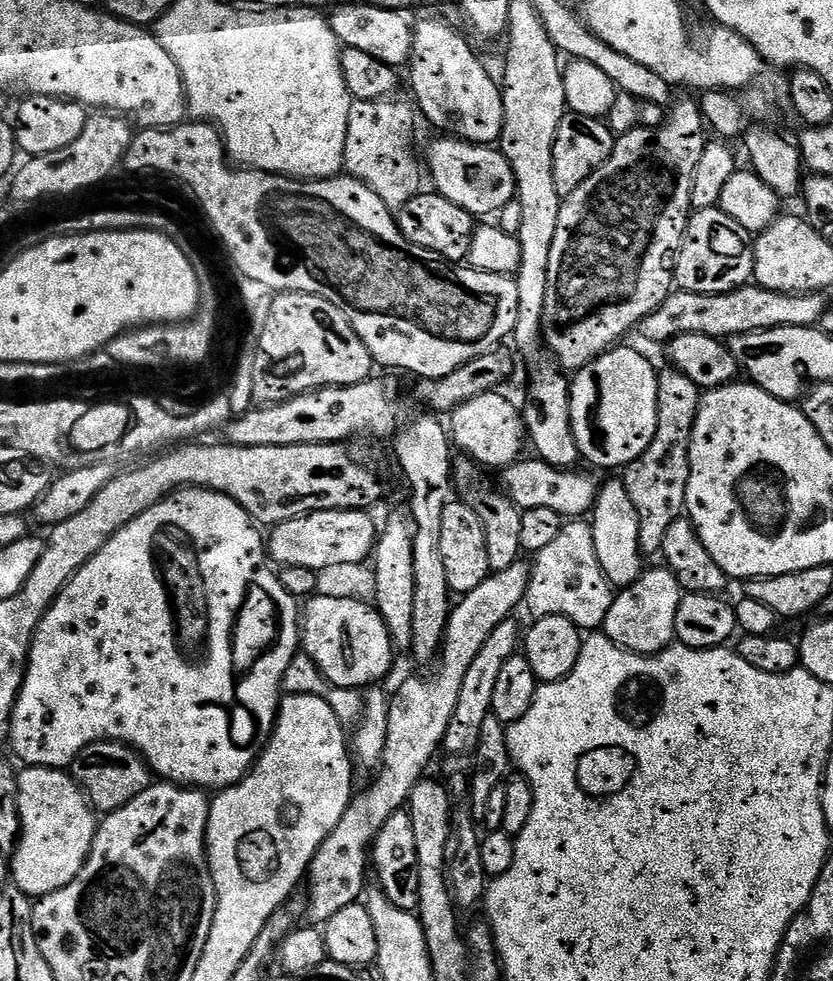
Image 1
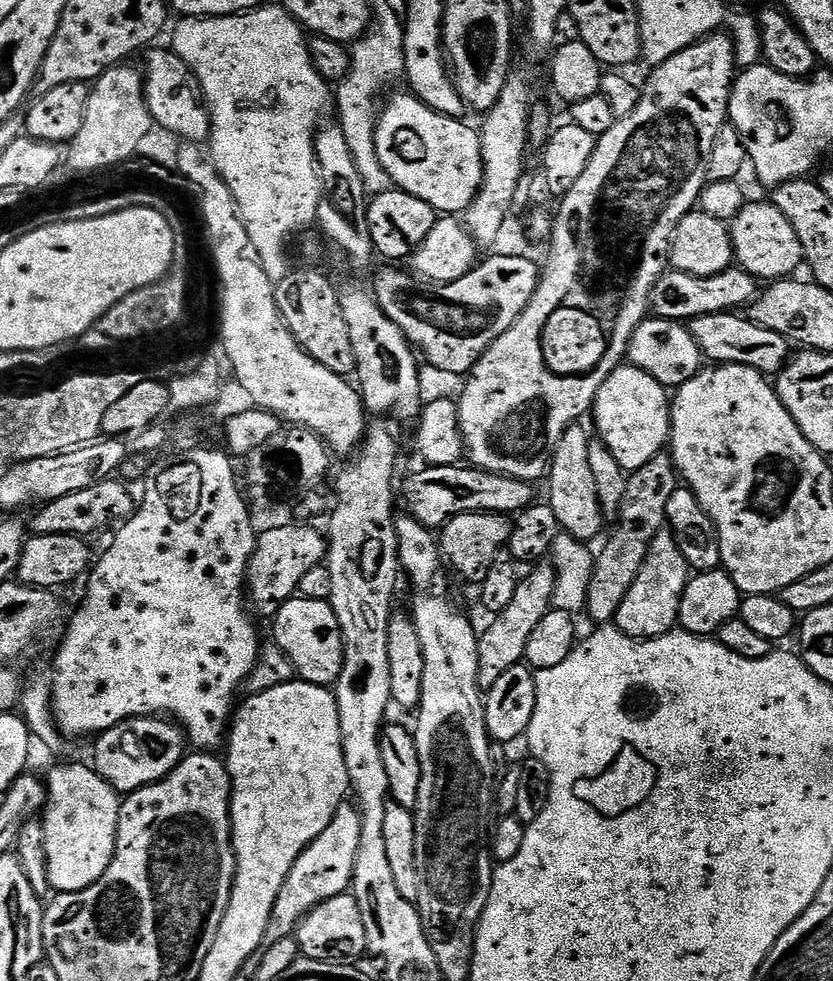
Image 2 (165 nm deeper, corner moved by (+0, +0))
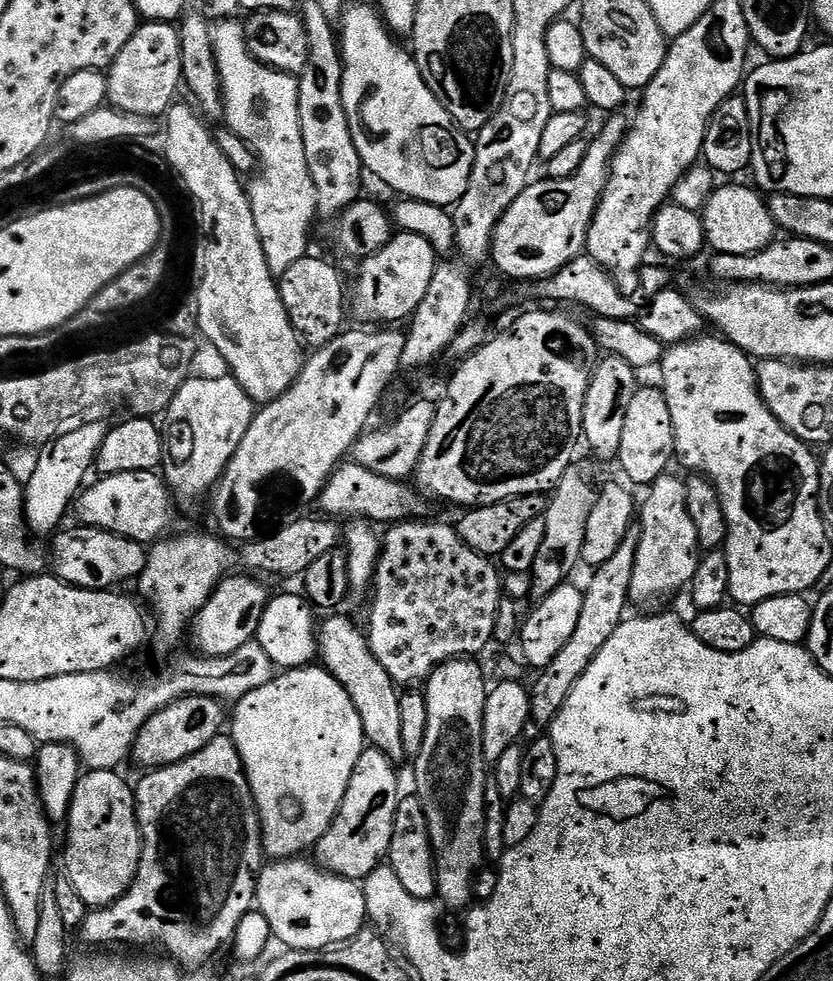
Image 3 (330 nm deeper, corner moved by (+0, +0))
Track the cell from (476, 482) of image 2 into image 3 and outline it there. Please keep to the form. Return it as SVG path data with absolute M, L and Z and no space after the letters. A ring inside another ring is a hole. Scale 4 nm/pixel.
M345 462L333 472L326 486L320 491L318 508L324 511L321 513L332 518L341 518L340 516L363 518L377 525L380 523L388 526L393 522L427 517L429 515L427 502L429 503L411 483L382 478L366 470L361 464Z

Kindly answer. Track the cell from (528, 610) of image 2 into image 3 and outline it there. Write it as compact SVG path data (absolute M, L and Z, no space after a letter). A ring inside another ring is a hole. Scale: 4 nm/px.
M573 466L562 474L562 478L552 489L546 500L542 519L546 522L546 538L542 538L542 546L538 549L538 558L534 558L534 566L530 573L533 597L537 601L546 598L558 586L562 586L581 563L582 542L586 536L586 518L594 506L598 495L597 485L592 485L592 476L583 472L579 466Z

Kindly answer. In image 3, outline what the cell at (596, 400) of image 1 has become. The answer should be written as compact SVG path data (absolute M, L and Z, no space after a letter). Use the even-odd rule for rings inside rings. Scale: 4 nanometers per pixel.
M637 387L634 398L626 406L626 422L622 426L622 446L618 465L636 484L651 486L659 476L669 471L668 463L673 463L674 426L670 418L670 406L659 387Z

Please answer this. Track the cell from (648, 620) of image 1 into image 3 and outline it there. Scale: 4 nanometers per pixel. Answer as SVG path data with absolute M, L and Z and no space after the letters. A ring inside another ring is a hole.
M665 474L647 489L648 497L644 504L638 508L638 527L640 530L640 541L638 542L638 554L634 558L634 574L630 578L629 601L636 604L640 610L644 610L647 604L656 604L667 596L675 594L679 588L687 589L694 578L694 570L698 570L698 562L702 555L702 549L698 542L698 532L694 530L694 522L690 519L690 512L686 510L686 492L684 480L681 477Z

